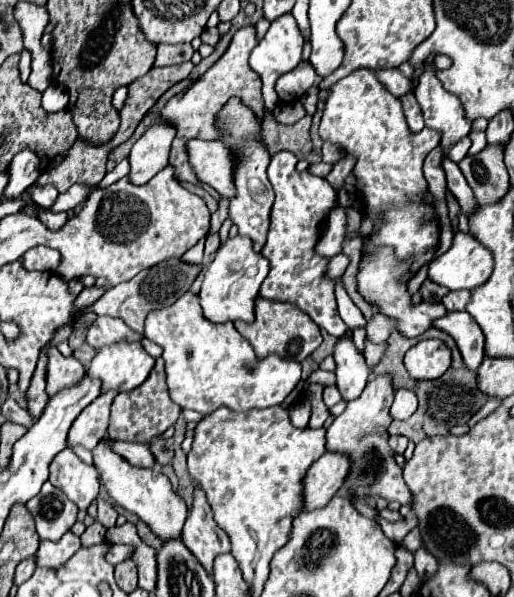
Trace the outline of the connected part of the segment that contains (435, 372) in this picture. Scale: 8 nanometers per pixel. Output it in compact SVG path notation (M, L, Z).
M421 340L405 354L405 368L413 380L441 378L451 366L451 350L441 340Z

